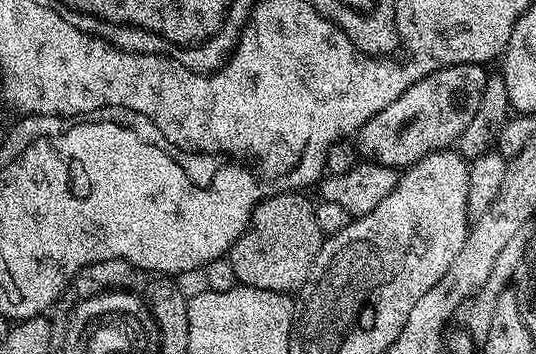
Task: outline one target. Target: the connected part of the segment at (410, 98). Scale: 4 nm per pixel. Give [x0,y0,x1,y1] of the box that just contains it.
[356,63,487,169]

